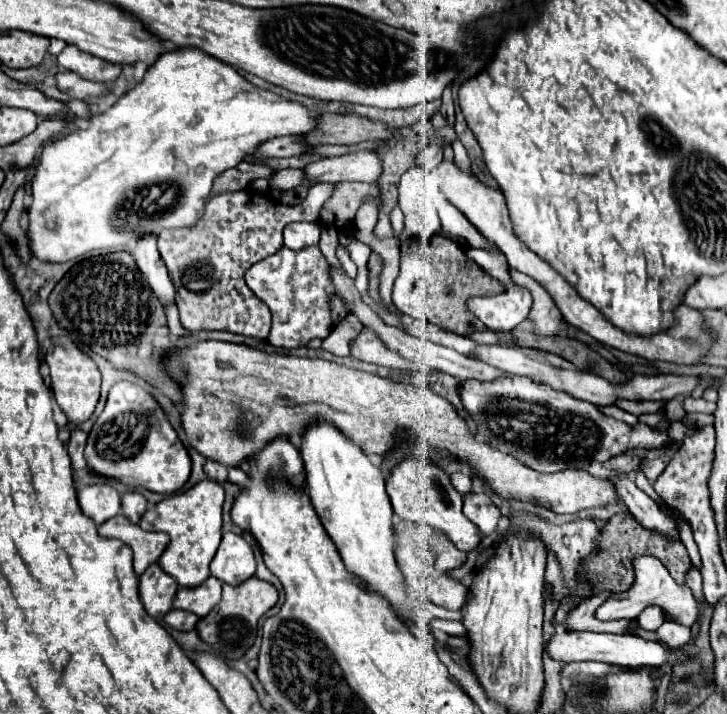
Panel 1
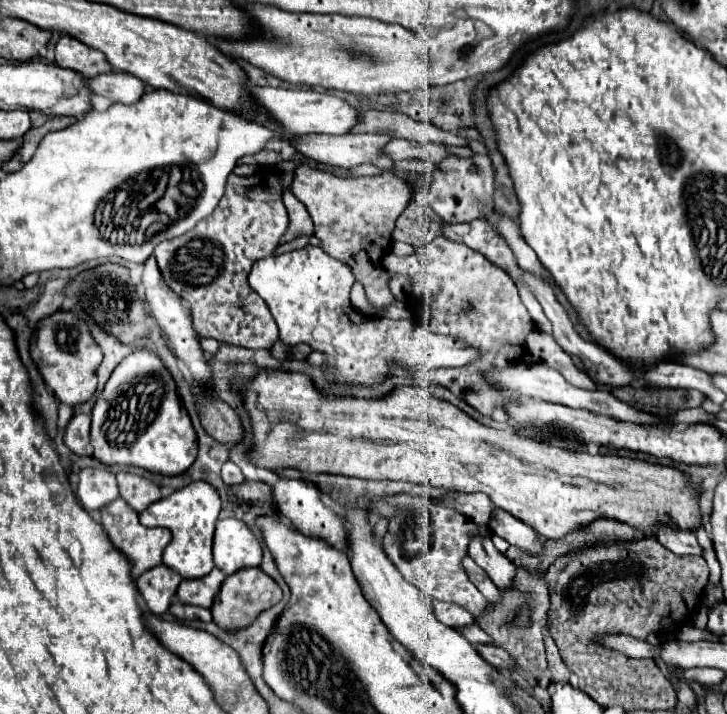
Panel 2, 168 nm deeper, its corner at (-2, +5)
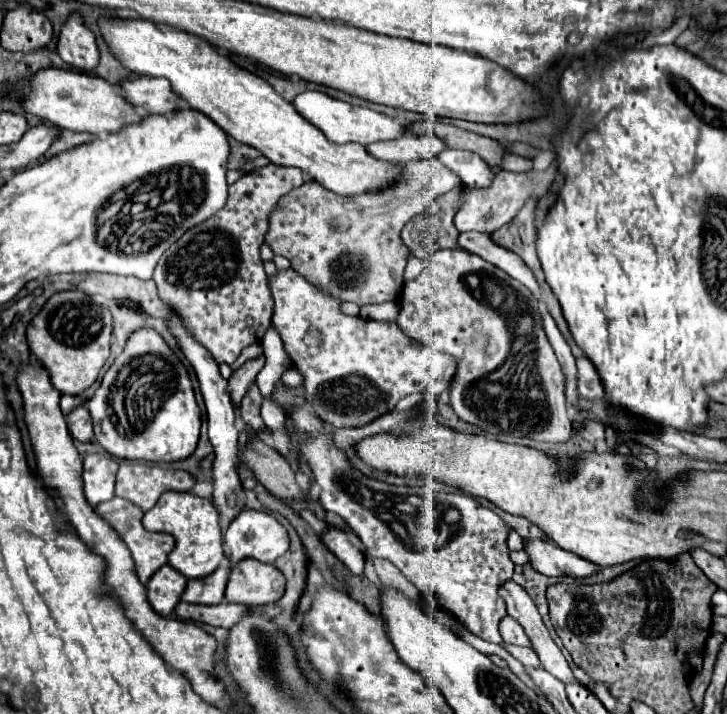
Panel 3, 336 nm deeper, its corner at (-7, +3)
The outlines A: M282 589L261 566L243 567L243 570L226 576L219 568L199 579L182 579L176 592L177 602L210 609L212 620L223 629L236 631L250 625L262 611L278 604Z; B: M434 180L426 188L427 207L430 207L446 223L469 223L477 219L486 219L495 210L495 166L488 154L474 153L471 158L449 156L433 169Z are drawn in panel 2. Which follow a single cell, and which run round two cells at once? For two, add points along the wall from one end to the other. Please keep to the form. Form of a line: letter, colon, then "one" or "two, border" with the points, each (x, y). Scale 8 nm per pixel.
A: two, border (226, 576), (222, 580), (210, 608)
B: one

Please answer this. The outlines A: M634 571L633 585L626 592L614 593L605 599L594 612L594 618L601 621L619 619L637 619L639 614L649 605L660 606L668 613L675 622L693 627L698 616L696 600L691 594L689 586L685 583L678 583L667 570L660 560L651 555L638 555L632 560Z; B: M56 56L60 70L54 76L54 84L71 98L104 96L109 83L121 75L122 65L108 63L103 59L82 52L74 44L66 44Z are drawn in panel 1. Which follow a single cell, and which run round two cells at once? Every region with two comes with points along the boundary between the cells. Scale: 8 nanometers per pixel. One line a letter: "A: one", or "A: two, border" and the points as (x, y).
A: one
B: two, border (60, 69), (64, 68), (75, 71), (86, 79), (100, 81), (107, 85)

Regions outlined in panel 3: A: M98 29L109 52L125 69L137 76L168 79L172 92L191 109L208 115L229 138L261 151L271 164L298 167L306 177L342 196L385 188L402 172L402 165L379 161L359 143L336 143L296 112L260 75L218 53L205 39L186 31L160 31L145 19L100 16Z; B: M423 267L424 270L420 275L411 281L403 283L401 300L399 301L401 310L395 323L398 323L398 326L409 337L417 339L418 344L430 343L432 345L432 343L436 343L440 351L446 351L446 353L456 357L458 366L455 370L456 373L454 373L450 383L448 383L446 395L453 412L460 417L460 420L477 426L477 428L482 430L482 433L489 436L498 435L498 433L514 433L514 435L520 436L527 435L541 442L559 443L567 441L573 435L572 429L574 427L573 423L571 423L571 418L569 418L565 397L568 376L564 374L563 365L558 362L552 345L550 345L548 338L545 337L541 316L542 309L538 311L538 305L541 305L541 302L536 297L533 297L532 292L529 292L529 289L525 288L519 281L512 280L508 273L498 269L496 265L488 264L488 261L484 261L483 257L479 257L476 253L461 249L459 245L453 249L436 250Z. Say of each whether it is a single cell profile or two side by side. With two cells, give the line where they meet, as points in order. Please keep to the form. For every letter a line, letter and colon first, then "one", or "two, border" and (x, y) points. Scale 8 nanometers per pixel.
A: one
B: one

